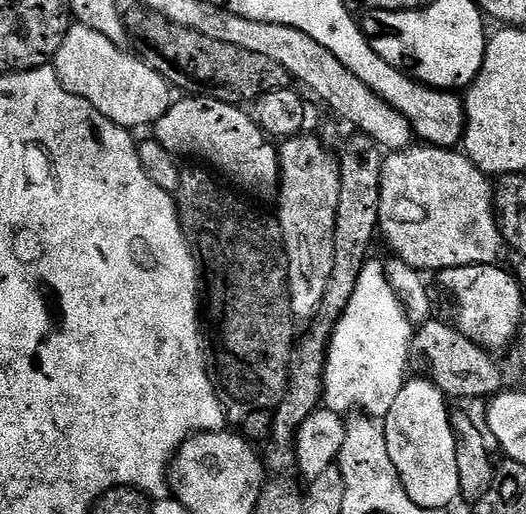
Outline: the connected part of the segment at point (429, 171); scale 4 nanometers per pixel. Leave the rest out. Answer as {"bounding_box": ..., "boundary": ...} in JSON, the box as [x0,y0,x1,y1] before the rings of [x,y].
{"bounding_box":[378,144,504,272],"boundary":[[[414,144],[405,150],[395,150],[385,155],[382,163],[382,183],[380,184],[380,216],[378,217],[378,229],[380,238],[390,245],[390,254],[399,258],[401,262],[407,262],[413,270],[427,272],[435,270],[441,272],[453,266],[475,266],[476,264],[497,263],[498,253],[504,250],[502,233],[498,230],[498,218],[494,215],[494,186],[491,179],[482,173],[482,169],[475,162],[470,161],[465,153],[457,149],[442,149],[438,146],[427,144]]]}

